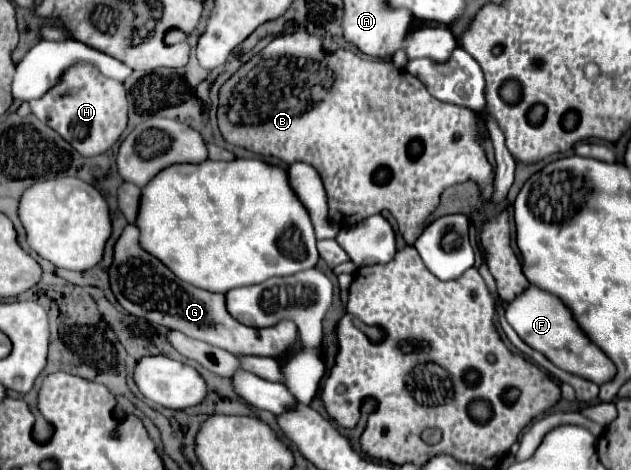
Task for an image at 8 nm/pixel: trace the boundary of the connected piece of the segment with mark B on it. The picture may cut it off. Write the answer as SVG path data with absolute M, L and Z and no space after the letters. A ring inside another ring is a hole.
M293 33L293 35L281 35L277 39L273 39L259 55L255 55L251 61L247 61L223 87L219 93L219 111L217 111L217 119L219 119L219 131L225 137L227 143L231 145L239 145L245 147L253 153L259 155L269 155L269 157L279 157L285 163L295 163L295 161L303 161L313 165L321 179L323 185L327 189L327 197L329 197L329 219L339 223L341 227L351 227L361 223L363 219L387 209L393 213L393 217L399 223L399 233L403 235L407 245L413 245L417 241L417 237L425 231L427 227L427 217L439 207L441 201L441 193L443 189L455 185L455 183L463 183L463 181L475 181L479 185L481 191L481 199L483 201L491 201L493 193L495 193L495 169L489 165L487 157L485 157L485 149L481 147L481 133L477 129L477 115L469 109L463 107L455 107L455 105L447 105L439 99L435 99L425 85L413 77L411 73L397 69L391 61L371 61L371 59L361 59L359 55L355 55L353 51L347 49L337 49L337 51L325 51L323 43L319 37L307 35L307 33ZM379 169L387 169L387 181L377 181L375 175Z

